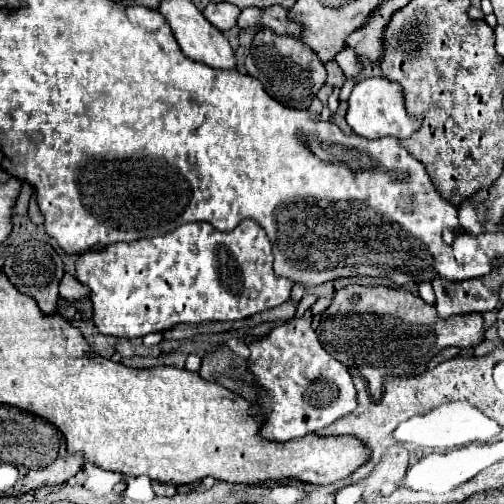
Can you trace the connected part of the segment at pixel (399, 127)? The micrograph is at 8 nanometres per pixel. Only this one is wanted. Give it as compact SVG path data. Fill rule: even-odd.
M370 77L370 79L360 81L354 87L348 103L350 103L348 115L346 115L348 125L354 129L354 133L368 139L378 139L386 135L392 135L396 139L406 139L422 125L422 115L410 115L406 111L400 83L394 83L386 77Z

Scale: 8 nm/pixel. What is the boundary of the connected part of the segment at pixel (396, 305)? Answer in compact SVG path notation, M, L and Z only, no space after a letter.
M346 285L334 295L332 305L320 315L318 339L328 353L350 367L350 373L366 375L370 367L366 363L384 361L378 369L386 369L400 377L410 377L428 369L432 357L444 349L444 341L452 341L450 347L476 347L486 337L484 319L480 313L442 319L434 311L434 305L424 303L420 297L402 287L390 289L382 285Z

